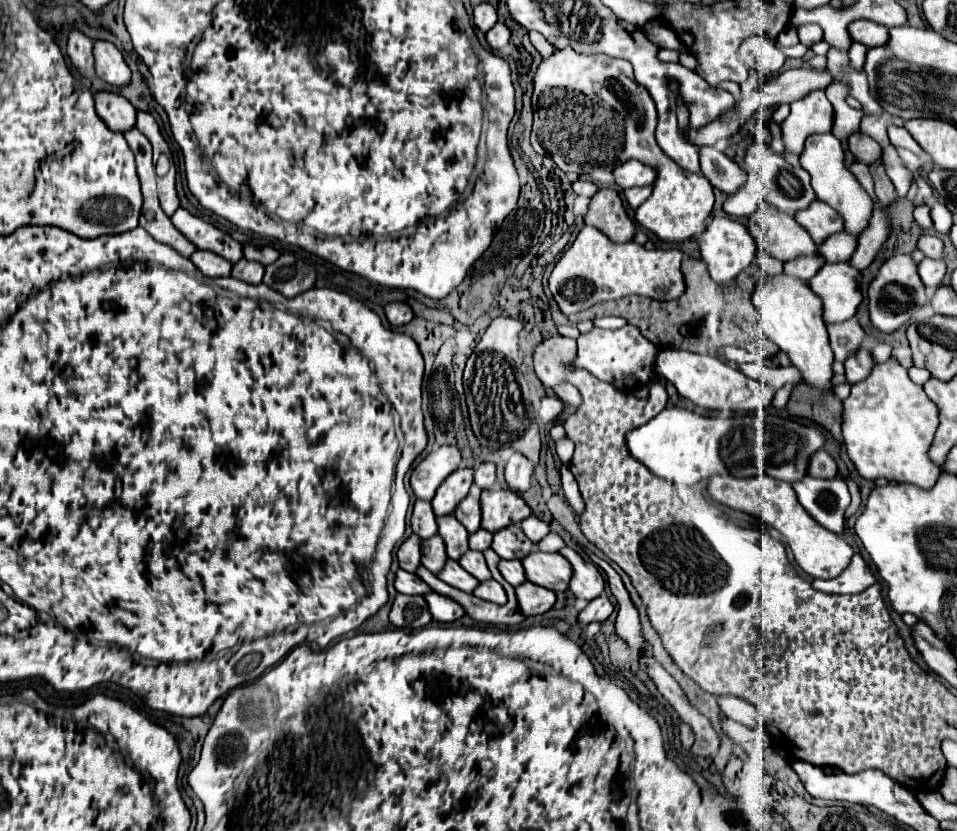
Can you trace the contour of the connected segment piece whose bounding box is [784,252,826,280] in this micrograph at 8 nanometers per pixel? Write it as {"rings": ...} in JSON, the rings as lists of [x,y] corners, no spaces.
{"rings":[[[818,252],[818,256],[798,256],[798,260],[788,260],[784,264],[784,272],[790,274],[790,276],[798,276],[798,278],[804,278],[804,280],[810,280],[818,270],[820,266],[824,264],[824,256]]]}

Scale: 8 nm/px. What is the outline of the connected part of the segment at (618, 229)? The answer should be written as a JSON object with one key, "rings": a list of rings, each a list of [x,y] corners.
{"rings":[[[604,188],[594,194],[584,222],[598,228],[614,242],[630,242],[636,234],[634,220],[628,216],[618,192],[612,188]]]}

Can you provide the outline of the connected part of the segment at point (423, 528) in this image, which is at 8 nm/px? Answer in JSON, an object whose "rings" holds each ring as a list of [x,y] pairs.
{"rings":[[[416,500],[416,502],[414,502],[410,526],[412,526],[414,534],[418,534],[422,540],[424,540],[424,538],[430,538],[430,536],[434,536],[434,534],[438,532],[436,516],[434,516],[434,512],[432,512],[430,502],[424,502],[424,500]]]}

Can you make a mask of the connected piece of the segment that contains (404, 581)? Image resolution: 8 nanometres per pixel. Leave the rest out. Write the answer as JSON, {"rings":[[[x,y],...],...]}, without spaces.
{"rings":[[[406,570],[396,572],[394,586],[400,594],[428,594],[430,592],[430,586],[424,580],[420,580],[416,574],[410,574]]]}

